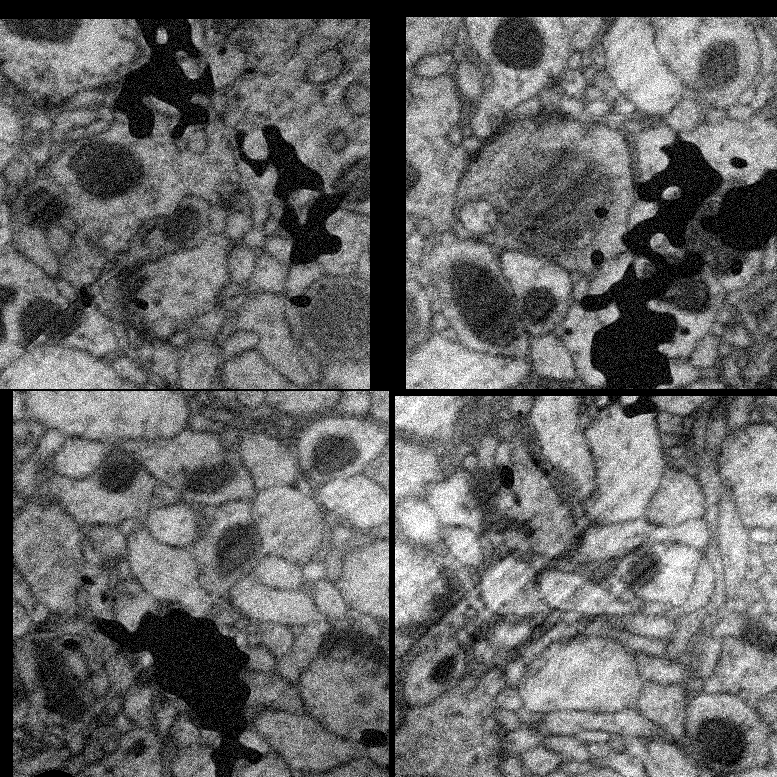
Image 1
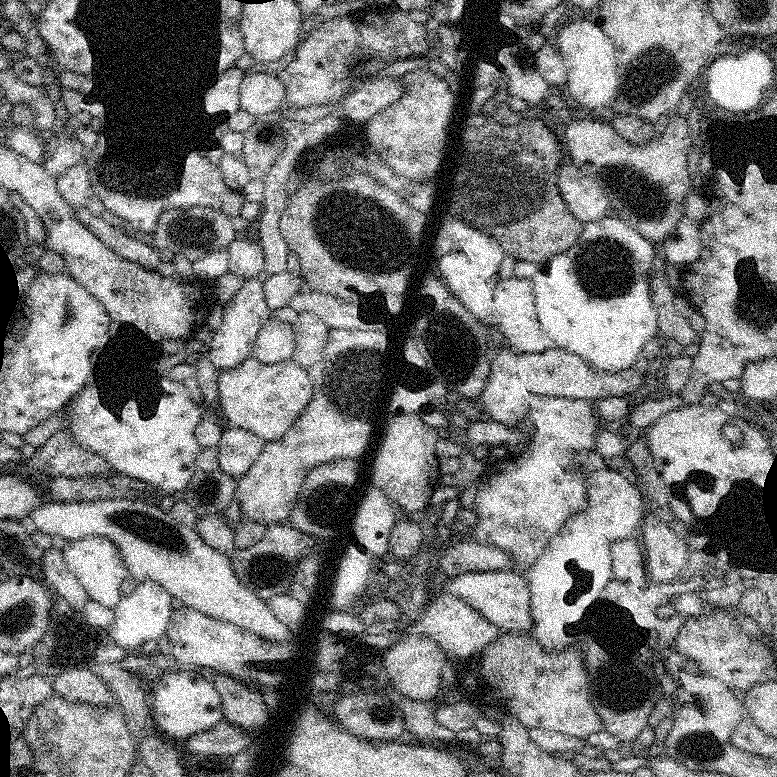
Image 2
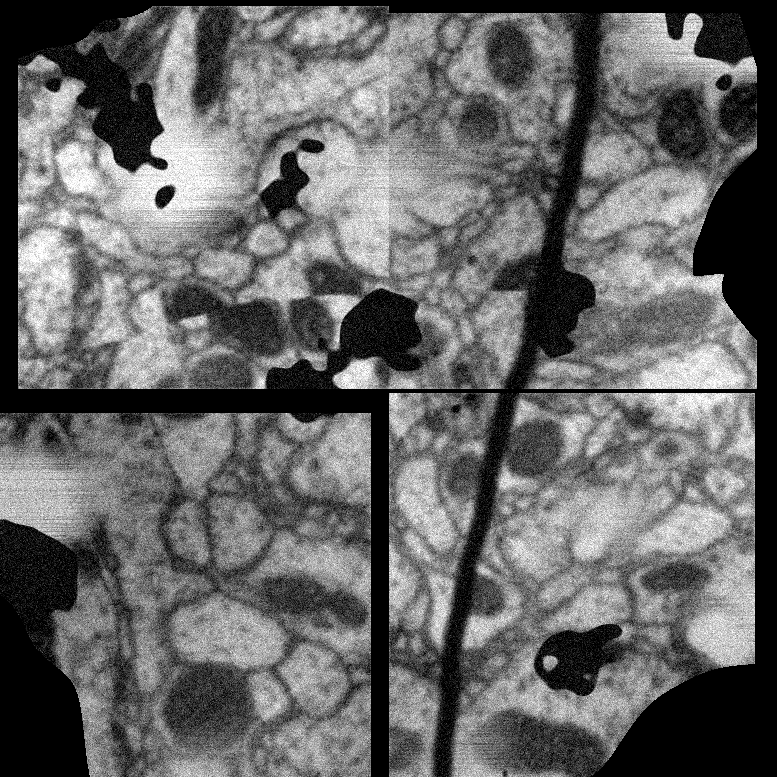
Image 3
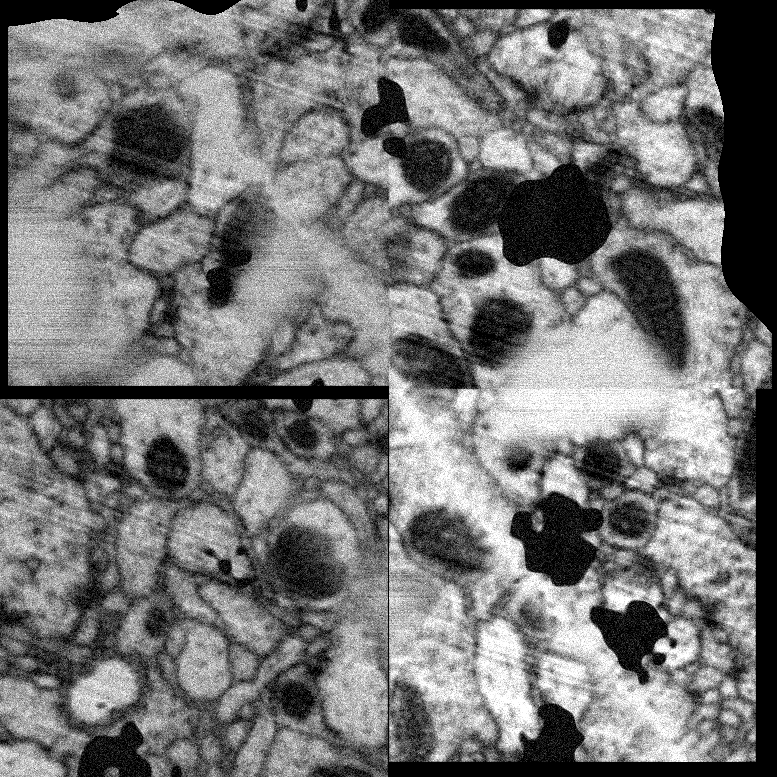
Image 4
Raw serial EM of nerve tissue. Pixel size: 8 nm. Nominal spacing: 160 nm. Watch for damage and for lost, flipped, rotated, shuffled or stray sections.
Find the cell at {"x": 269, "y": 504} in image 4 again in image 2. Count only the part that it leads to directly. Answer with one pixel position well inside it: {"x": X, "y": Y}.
{"x": 509, "y": 393}

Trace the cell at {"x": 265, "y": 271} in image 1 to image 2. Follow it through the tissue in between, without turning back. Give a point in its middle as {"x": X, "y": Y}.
{"x": 338, "y": 315}

